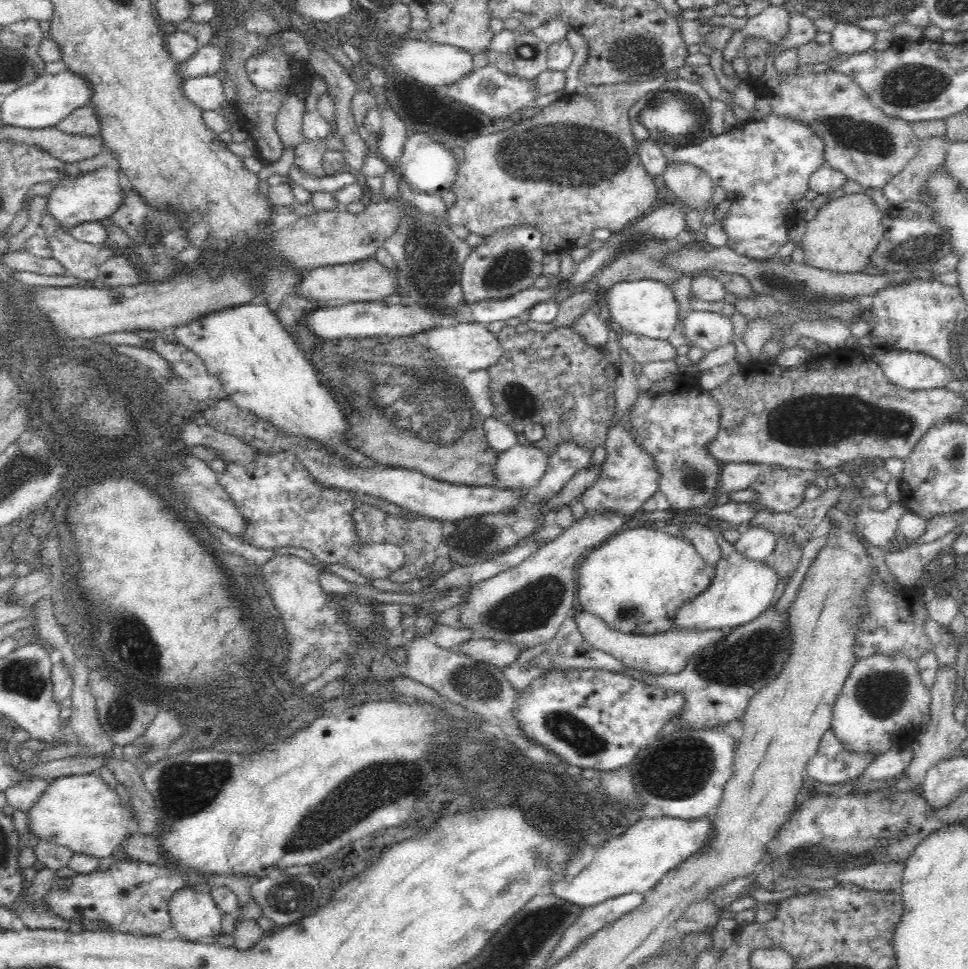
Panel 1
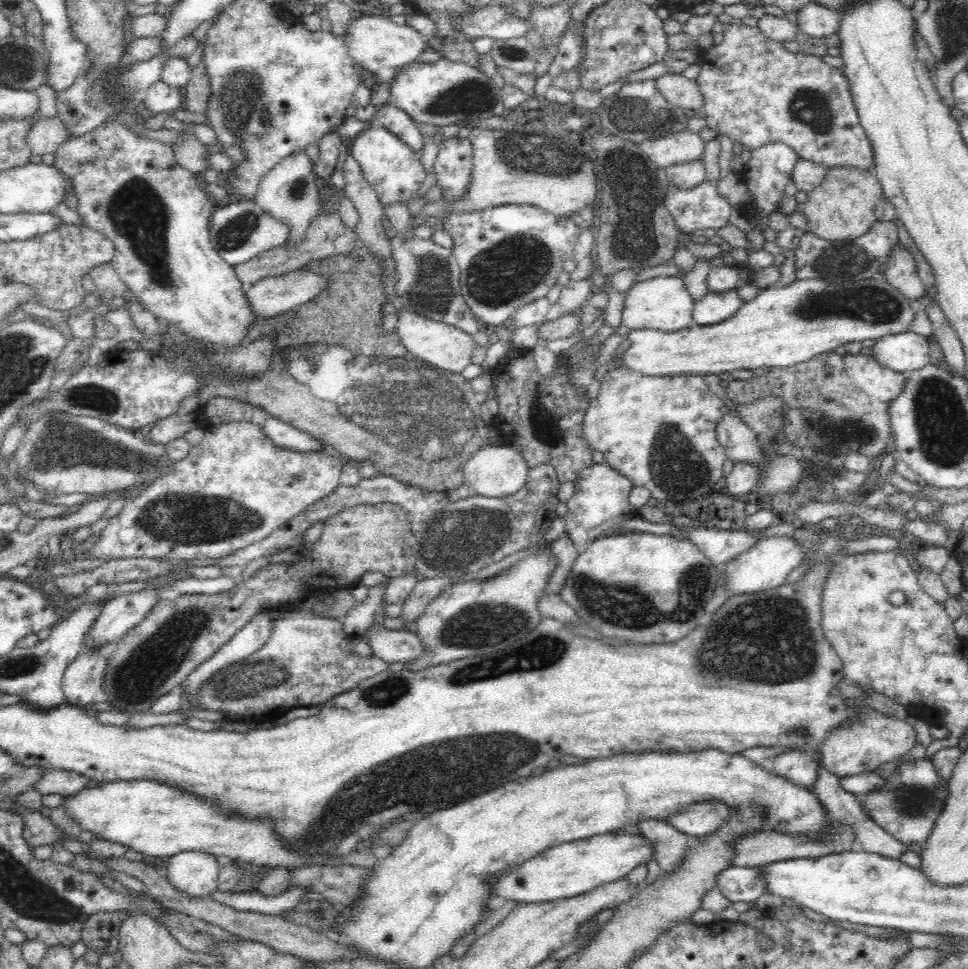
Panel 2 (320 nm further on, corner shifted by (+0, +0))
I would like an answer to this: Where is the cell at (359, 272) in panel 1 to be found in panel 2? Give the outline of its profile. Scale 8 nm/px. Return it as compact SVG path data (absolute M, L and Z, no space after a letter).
M297 269L281 275L261 278L255 284L245 288L245 296L250 309L261 320L288 312L298 305L304 305L313 301L319 293L325 290L326 286L326 277L318 273L312 273L312 271Z

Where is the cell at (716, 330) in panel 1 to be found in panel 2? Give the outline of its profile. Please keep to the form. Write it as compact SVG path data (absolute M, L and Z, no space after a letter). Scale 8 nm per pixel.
M736 289L727 292L709 291L704 297L696 300L693 319L699 325L718 324L730 318L743 304Z

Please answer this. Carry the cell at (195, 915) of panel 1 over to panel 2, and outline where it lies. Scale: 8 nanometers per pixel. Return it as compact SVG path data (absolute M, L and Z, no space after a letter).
M180 852L168 859L167 878L178 890L204 896L218 888L219 861L206 852Z

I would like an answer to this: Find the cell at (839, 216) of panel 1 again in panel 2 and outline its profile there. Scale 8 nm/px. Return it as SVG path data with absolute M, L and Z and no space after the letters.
M832 166L828 167L824 180L807 193L807 200L804 202L803 213L807 218L807 231L814 233L816 237L826 240L854 239L863 236L876 221L874 210L878 201L883 198L883 190L880 181L872 173L872 170L860 170L855 166Z

